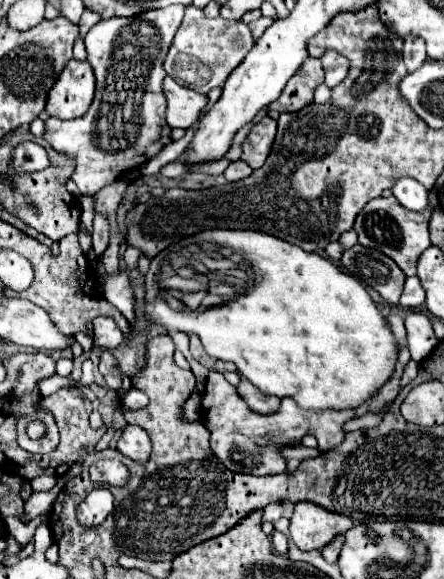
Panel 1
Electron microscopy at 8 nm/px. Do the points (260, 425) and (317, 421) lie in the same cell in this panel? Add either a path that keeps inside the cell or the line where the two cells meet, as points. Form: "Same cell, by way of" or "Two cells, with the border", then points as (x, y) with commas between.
Same cell, by way of (289, 419)

